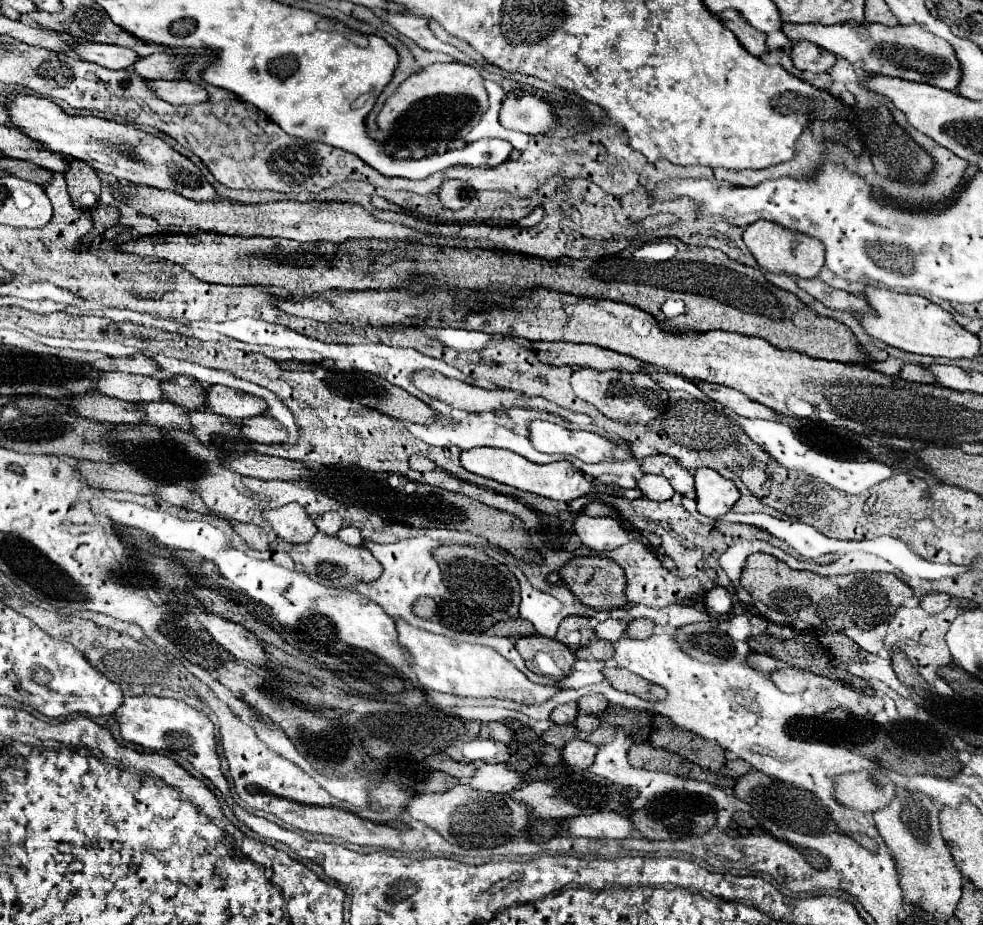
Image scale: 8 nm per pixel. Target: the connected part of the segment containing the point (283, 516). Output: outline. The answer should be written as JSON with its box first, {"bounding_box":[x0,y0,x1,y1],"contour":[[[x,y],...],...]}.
{"bounding_box":[263,504,317,544],"contour":[[[285,504],[275,510],[265,510],[263,518],[271,524],[275,534],[289,544],[301,544],[317,532],[317,526],[299,504]]]}

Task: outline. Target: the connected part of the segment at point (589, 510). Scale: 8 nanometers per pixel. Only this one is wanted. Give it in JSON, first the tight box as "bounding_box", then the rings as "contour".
{"bounding_box":[583,500,617,518],"contour":[[[597,500],[587,504],[583,512],[589,514],[589,516],[613,516],[613,518],[617,518],[617,510],[613,510],[611,506],[607,506],[603,502],[597,502]]]}

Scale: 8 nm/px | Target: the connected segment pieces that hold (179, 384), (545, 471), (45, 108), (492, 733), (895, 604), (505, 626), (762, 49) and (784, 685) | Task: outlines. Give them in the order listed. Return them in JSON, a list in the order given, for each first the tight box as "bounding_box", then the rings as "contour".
[{"bounding_box":[161,376,205,410],"contour":[[[173,376],[169,380],[161,382],[161,390],[165,394],[165,398],[181,408],[187,410],[205,410],[205,404],[201,404],[201,392],[203,386],[187,376]]]},{"bounding_box":[461,448,643,502],"contour":[[[473,448],[473,450],[467,450],[467,452],[461,454],[461,466],[467,472],[491,478],[495,482],[513,486],[517,490],[525,490],[525,492],[531,492],[531,494],[537,494],[537,496],[543,496],[543,498],[549,498],[549,500],[561,500],[561,502],[571,502],[579,496],[595,492],[595,490],[605,492],[605,494],[623,496],[623,498],[629,498],[629,500],[643,496],[643,492],[639,488],[623,490],[619,486],[605,486],[605,484],[599,484],[599,488],[597,488],[579,470],[575,470],[573,464],[567,462],[567,460],[559,460],[559,462],[551,462],[551,464],[535,464],[535,462],[515,454],[515,452],[501,450],[501,448]]]},{"bounding_box":[3,94,219,200],"contour":[[[11,94],[3,104],[9,112],[11,124],[51,152],[83,160],[93,170],[113,174],[117,180],[171,190],[193,200],[219,200],[213,196],[213,188],[209,188],[201,170],[153,134],[97,116],[69,116],[53,100],[33,94]]]},{"bounding_box":[487,722,513,744],"contour":[[[489,722],[487,730],[489,730],[489,738],[499,740],[503,744],[509,744],[513,740],[513,732],[505,724],[501,724],[501,722]]]},{"bounding_box":[741,554,913,632],"contour":[[[751,554],[743,574],[741,586],[759,602],[783,612],[791,622],[805,622],[813,628],[825,628],[827,632],[843,632],[847,628],[869,630],[887,622],[905,600],[913,596],[913,590],[901,582],[895,574],[881,572],[855,572],[845,576],[817,576],[811,572],[791,570],[785,562],[769,554]]]},{"bounding_box":[487,618,535,638],"contour":[[[513,618],[513,620],[507,620],[507,622],[497,622],[495,626],[491,626],[487,630],[487,634],[507,636],[507,638],[521,638],[521,636],[535,634],[535,628],[525,618]]]},{"bounding_box":[719,10,767,58],"contour":[[[725,10],[719,14],[719,20],[737,36],[737,40],[745,46],[745,50],[757,58],[761,58],[763,54],[767,54],[767,46],[765,46],[765,34],[757,32],[753,26],[745,24],[745,20],[741,20],[739,12],[733,10]]]},{"bounding_box":[769,668,807,694],"contour":[[[781,668],[781,670],[775,670],[769,674],[771,682],[783,690],[783,692],[789,692],[789,694],[797,694],[797,692],[803,692],[807,688],[807,682],[803,678],[803,674],[795,668]]]}]

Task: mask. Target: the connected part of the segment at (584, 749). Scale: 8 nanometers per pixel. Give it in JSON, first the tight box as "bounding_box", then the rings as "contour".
{"bounding_box":[561,738,597,768],"contour":[[[575,738],[571,740],[563,750],[561,750],[561,758],[567,766],[573,766],[573,768],[589,768],[595,760],[595,754],[597,754],[597,746],[581,740],[581,738]]]}

